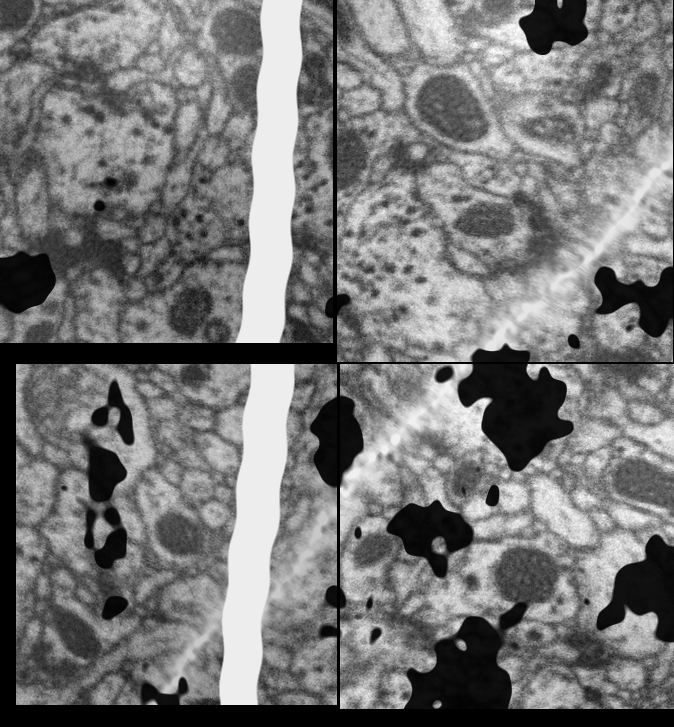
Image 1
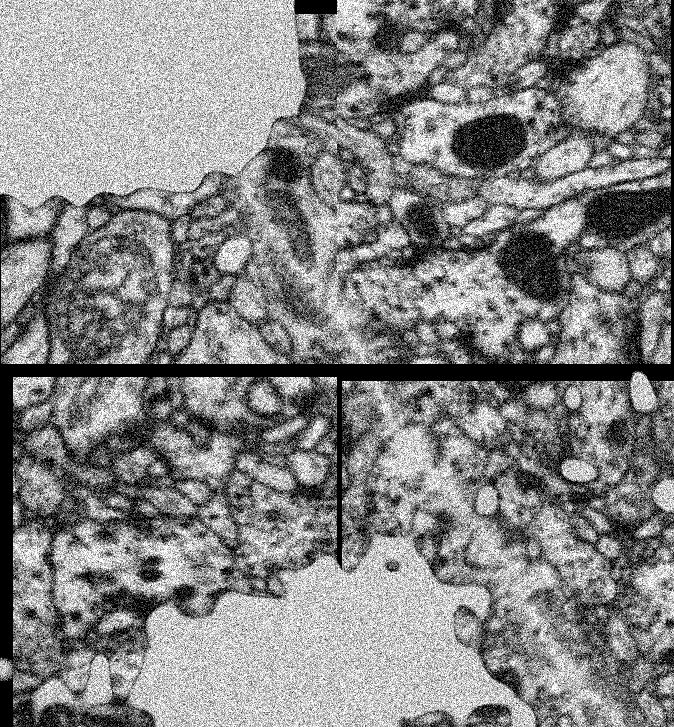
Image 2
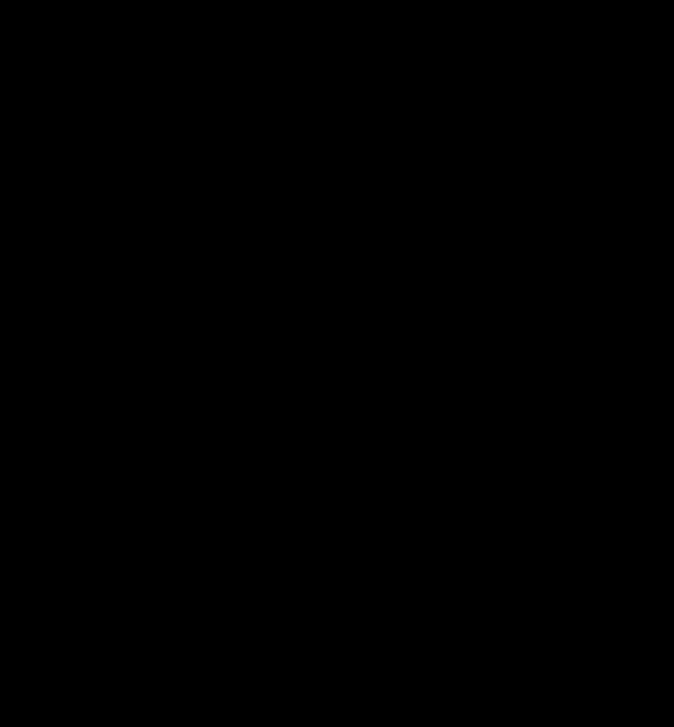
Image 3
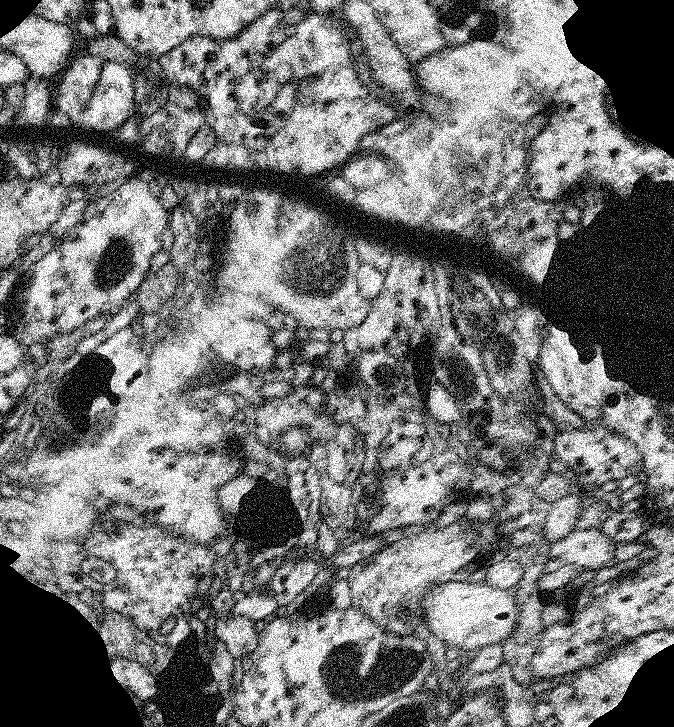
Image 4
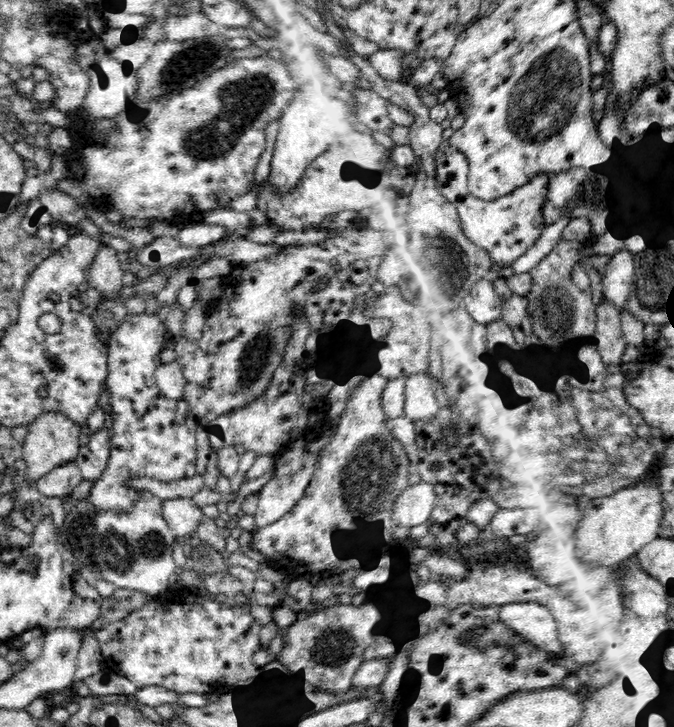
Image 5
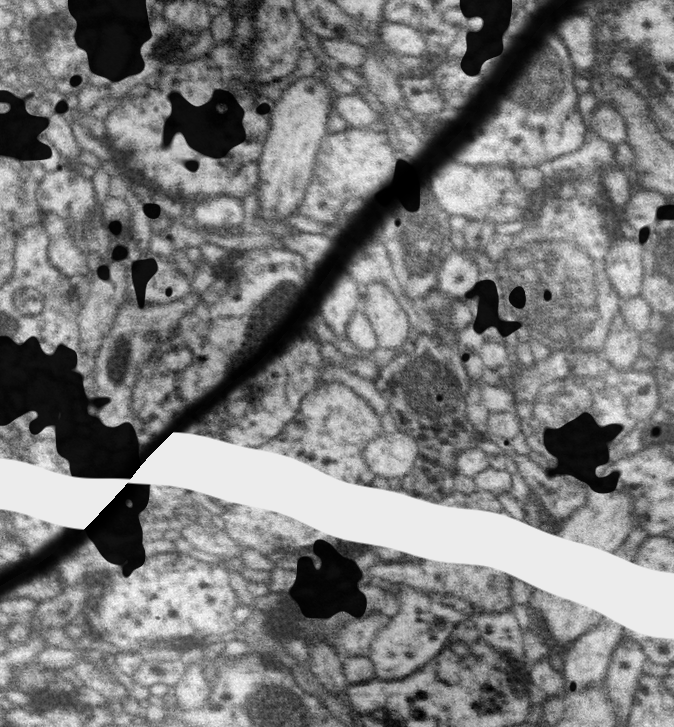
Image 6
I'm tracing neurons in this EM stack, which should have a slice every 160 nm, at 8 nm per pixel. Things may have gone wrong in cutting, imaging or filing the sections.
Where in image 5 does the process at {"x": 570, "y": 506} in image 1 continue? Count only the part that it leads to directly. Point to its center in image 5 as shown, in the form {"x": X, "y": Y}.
{"x": 56, "y": 669}

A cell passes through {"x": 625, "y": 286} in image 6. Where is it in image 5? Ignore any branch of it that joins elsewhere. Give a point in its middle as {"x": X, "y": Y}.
{"x": 617, "y": 282}

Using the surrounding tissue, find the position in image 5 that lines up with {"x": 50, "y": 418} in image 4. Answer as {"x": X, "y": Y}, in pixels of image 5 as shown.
{"x": 91, "y": 545}

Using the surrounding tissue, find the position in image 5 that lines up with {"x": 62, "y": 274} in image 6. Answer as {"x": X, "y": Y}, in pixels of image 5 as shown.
{"x": 59, "y": 309}

